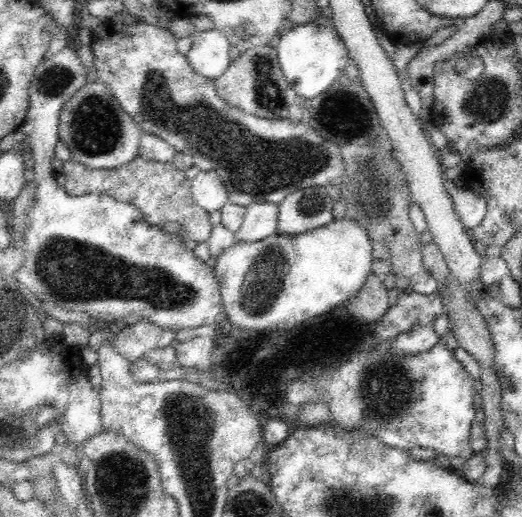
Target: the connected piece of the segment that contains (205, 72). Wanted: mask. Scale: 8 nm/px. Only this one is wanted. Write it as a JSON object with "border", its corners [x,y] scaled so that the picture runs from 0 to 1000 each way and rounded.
{"border":[[[416,56],[375,62],[356,106],[370,137],[395,153],[416,153],[435,135],[441,83]]]}

